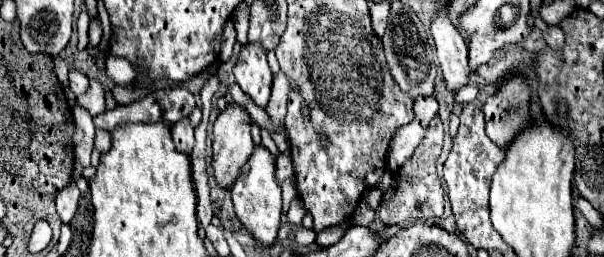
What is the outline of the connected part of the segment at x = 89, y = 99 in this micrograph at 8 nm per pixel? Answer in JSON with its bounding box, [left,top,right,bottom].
[77,79,105,115]

